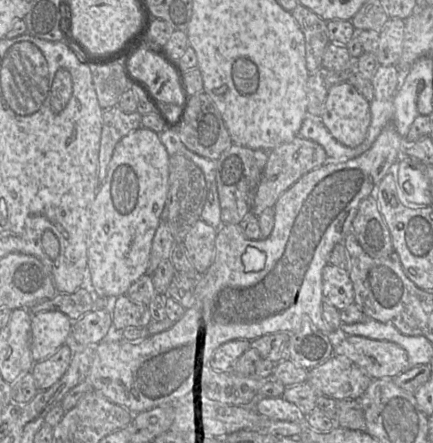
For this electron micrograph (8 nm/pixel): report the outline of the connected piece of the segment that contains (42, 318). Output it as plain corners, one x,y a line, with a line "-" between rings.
40,311
32,314
31,354
34,362
53,355
71,334
73,321
61,311

